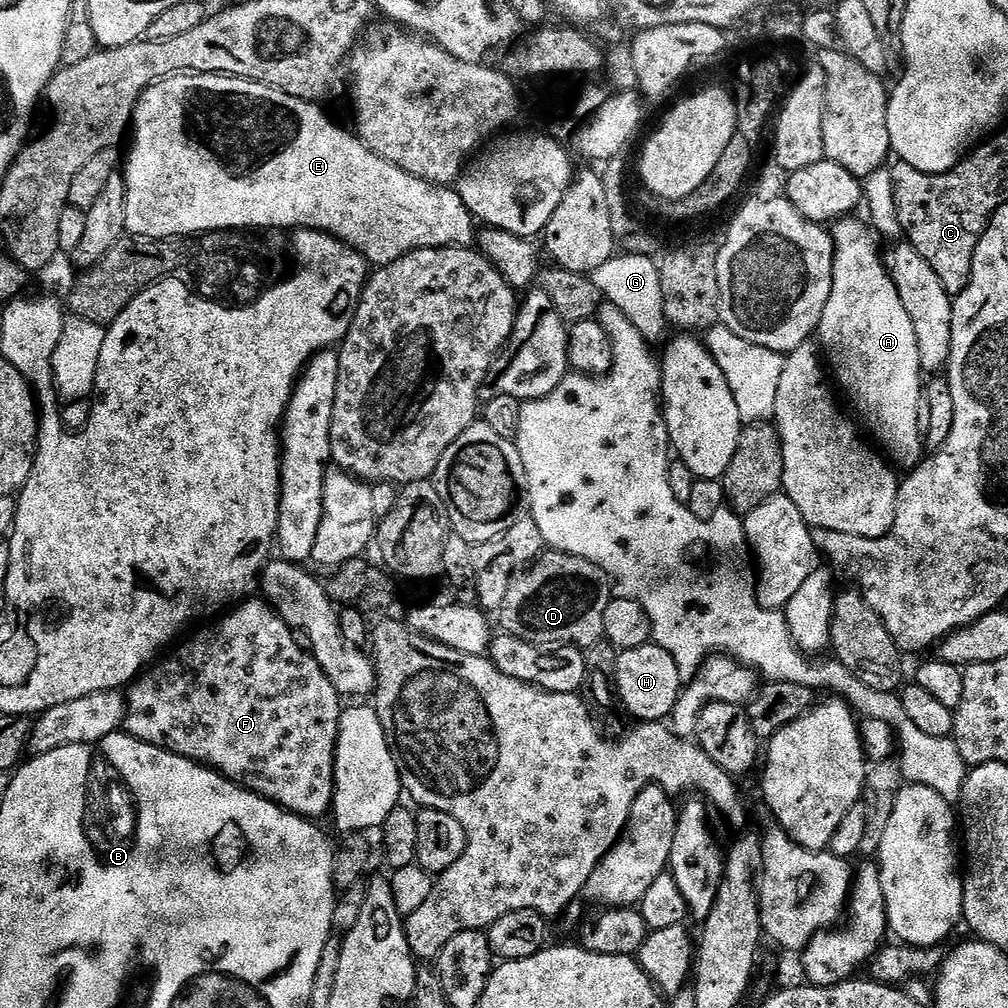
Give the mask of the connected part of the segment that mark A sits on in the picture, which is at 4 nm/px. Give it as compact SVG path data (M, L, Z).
M845 218L830 232L834 245L832 254L834 274L830 298L826 302L826 310L822 310L818 340L820 336L819 343L822 345L827 367L838 388L840 383L839 391L841 393L844 391L848 395L849 402L856 407L855 415L859 423L872 431L871 439L901 469L904 467L904 470L911 470L920 463L926 452L926 444L922 439L922 401L926 392L922 387L922 380L920 384L922 371L919 364L918 340L915 337L914 323L911 322L910 314L902 304L891 274L885 267L882 247L880 248L879 244L881 241L877 233L863 219L862 221L856 219Z

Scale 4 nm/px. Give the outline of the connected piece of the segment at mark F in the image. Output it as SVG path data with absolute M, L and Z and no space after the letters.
M245 599L235 610L221 615L219 619L212 622L217 622L217 624L212 624L209 628L194 633L177 652L169 651L163 659L153 663L143 675L127 685L128 705L126 706L123 731L150 746L158 746L167 752L185 756L187 760L193 760L196 764L202 764L205 768L212 769L213 772L219 772L227 780L232 780L240 787L274 802L280 808L286 809L287 812L293 812L295 816L303 816L306 820L316 822L321 819L319 816L324 816L331 810L332 799L337 799L338 796L336 791L336 743L340 729L342 697L334 690L330 678L326 676L322 666L318 666L311 651L301 643L297 633L289 628L288 623L276 613L276 609L263 599L252 599Z

